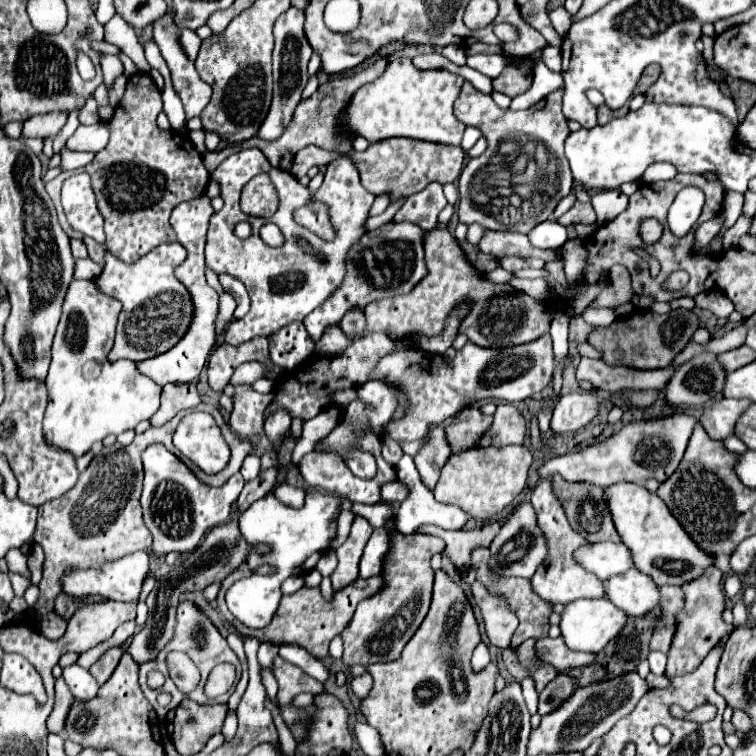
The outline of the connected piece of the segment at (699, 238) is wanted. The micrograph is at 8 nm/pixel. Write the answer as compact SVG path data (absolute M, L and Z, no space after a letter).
M718 215L716 219L710 219L710 221L702 223L702 225L698 225L696 235L694 235L694 251L696 251L696 253L706 255L706 247L708 247L708 243L716 237L716 233L718 233L720 227L722 227L722 223L724 223L724 215Z

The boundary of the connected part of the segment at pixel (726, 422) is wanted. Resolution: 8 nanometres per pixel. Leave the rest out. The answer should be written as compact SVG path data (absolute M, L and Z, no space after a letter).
M720 399L704 411L704 415L700 417L700 425L712 439L726 439L734 433L734 425L748 405L748 399Z

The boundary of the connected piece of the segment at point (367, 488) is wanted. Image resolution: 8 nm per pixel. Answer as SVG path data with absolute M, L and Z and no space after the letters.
M370 433L370 435L366 435L362 439L362 449L372 453L376 457L376 461L378 461L378 475L374 479L370 479L370 481L364 481L364 479L358 479L356 475L352 475L352 471L346 467L346 463L334 453L316 453L316 451L312 451L312 453L302 457L298 469L300 469L300 473L304 475L304 479L306 479L306 483L310 487L320 487L322 491L328 491L328 493L338 495L338 497L344 497L344 499L348 499L352 503L368 503L368 505L372 505L372 503L380 501L382 483L396 479L396 469L392 465L388 465L380 455L380 443L382 443L380 437L374 435L374 433Z

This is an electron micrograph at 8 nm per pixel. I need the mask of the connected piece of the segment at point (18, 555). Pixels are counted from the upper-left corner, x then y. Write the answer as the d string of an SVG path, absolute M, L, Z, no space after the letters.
M20 549L8 551L6 561L8 561L8 567L10 567L12 573L18 573L18 575L30 579L30 571L28 571L28 565L26 565L26 555Z

